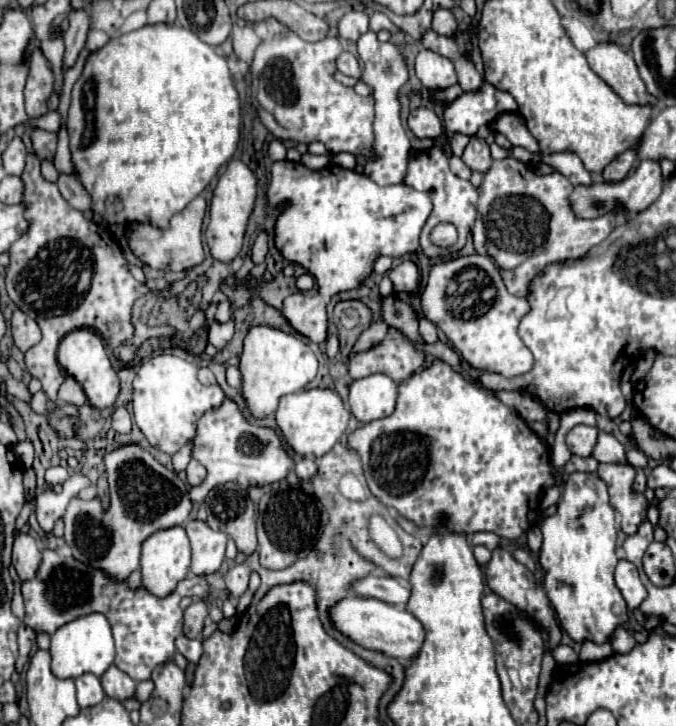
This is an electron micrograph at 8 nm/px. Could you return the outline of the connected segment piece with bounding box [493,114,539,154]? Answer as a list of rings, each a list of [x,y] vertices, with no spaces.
[[[503,114],[493,122],[493,130],[501,132],[513,146],[521,146],[529,152],[539,154],[537,140],[529,134],[523,118],[519,114]]]

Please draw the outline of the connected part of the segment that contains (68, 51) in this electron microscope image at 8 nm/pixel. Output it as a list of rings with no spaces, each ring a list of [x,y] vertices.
[[[85,8],[79,10],[79,12],[71,12],[69,28],[63,34],[63,40],[65,40],[63,64],[65,64],[65,68],[75,64],[81,48],[85,46],[87,34],[89,34],[89,12],[85,12]]]

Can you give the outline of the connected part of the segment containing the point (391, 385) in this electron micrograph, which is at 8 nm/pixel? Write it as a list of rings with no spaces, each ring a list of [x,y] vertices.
[[[381,372],[355,380],[349,388],[351,414],[363,424],[389,416],[395,408],[395,400],[397,384]]]

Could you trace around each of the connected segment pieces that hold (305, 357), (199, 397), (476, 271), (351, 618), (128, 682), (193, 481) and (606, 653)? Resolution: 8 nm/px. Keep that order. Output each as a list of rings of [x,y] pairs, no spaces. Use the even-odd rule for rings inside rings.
[[[253,326],[245,336],[241,354],[243,398],[255,418],[265,418],[277,410],[279,398],[303,390],[317,374],[317,358],[311,348],[297,336],[269,326]]]
[[[153,356],[141,364],[133,380],[133,420],[151,446],[175,454],[195,434],[197,418],[223,402],[221,386],[203,386],[197,378],[197,366],[177,356]]]
[[[473,254],[435,264],[421,302],[425,318],[441,328],[451,346],[473,368],[505,378],[521,376],[533,368],[533,354],[517,334],[521,318],[529,312],[529,302],[507,292],[491,256]],[[451,282],[457,284],[455,292],[447,292],[447,284]]]
[[[345,596],[337,604],[333,604],[333,608],[329,608],[329,618],[333,628],[337,628],[343,636],[353,640],[355,644],[367,650],[377,650],[387,656],[403,658],[403,660],[411,660],[419,652],[425,636],[423,626],[415,616],[411,616],[403,608],[391,606],[377,598]]]
[[[111,666],[103,676],[101,676],[101,686],[105,690],[107,696],[115,698],[115,700],[127,700],[135,696],[135,682],[121,672],[117,666]]]
[[[191,460],[187,466],[187,482],[191,486],[199,486],[203,480],[205,480],[205,468],[197,460]]]
[[[583,642],[581,646],[581,652],[579,652],[579,658],[581,662],[597,662],[597,660],[605,660],[613,654],[611,650],[611,644],[605,642],[605,644],[593,644],[593,642]]]

